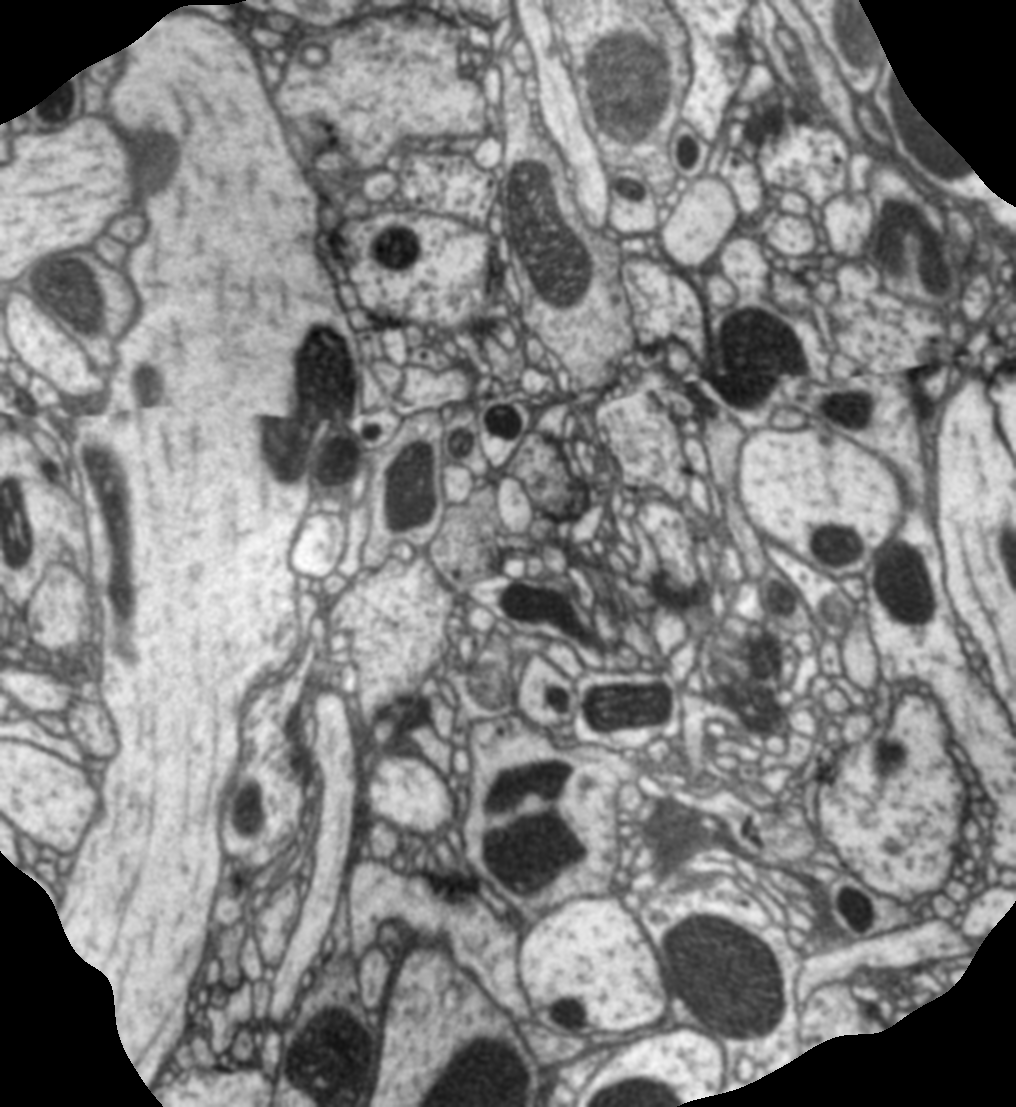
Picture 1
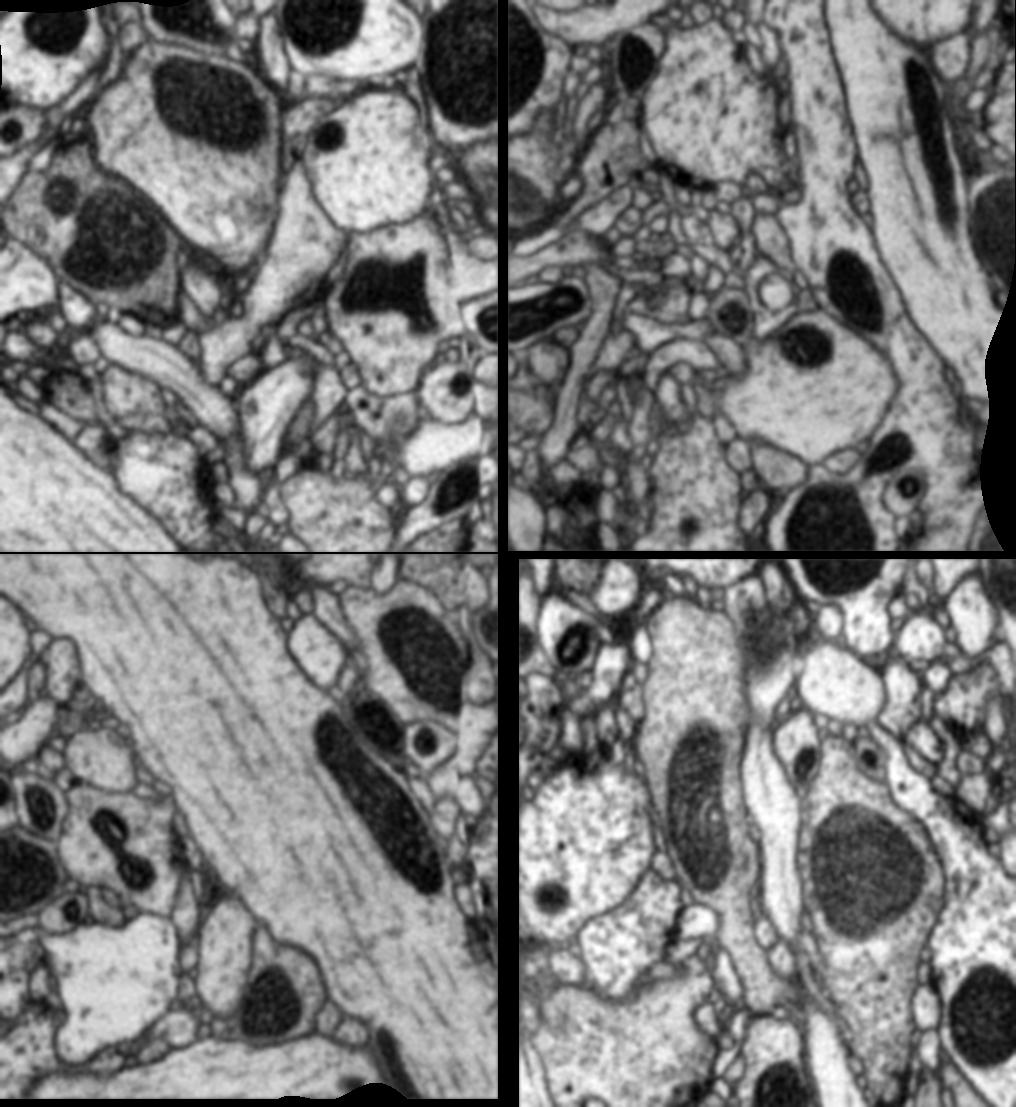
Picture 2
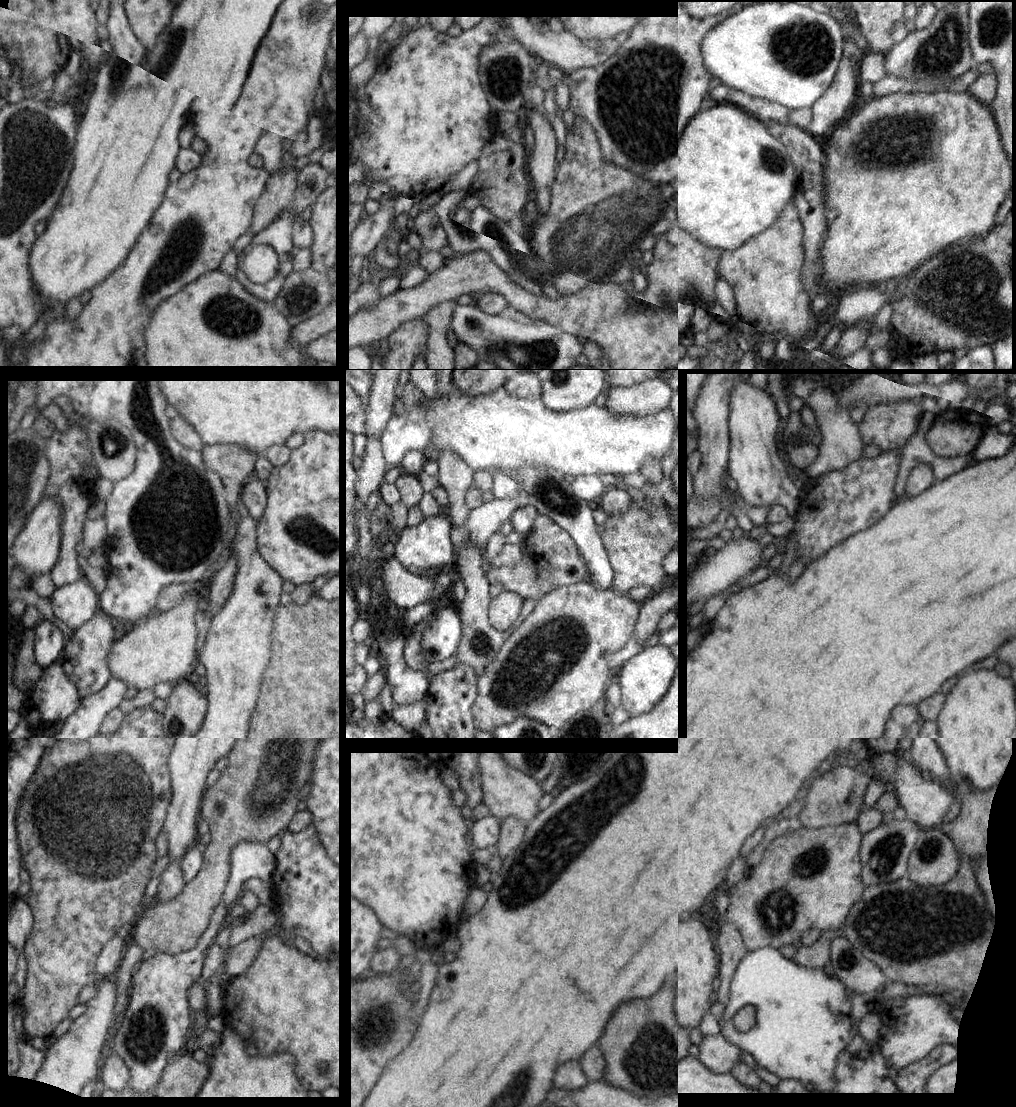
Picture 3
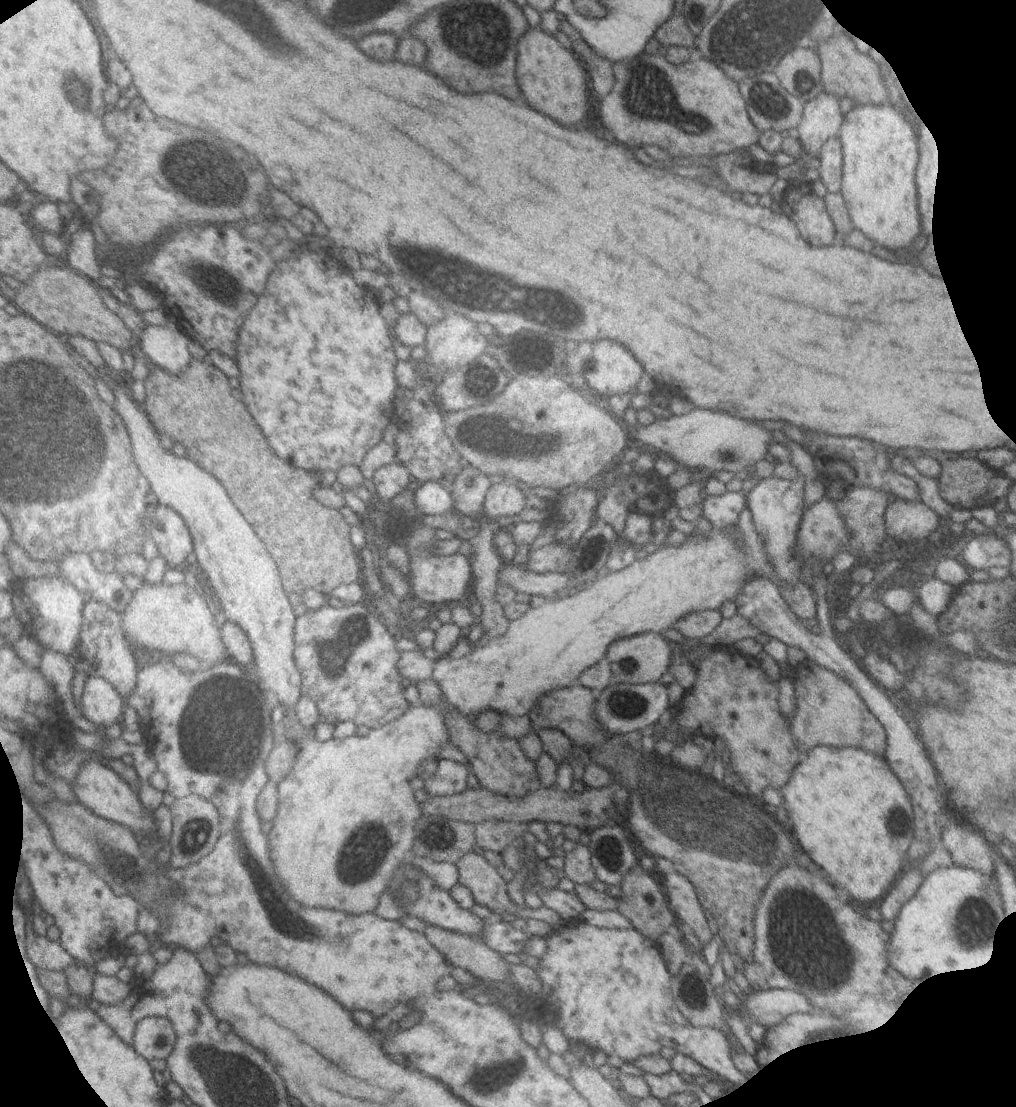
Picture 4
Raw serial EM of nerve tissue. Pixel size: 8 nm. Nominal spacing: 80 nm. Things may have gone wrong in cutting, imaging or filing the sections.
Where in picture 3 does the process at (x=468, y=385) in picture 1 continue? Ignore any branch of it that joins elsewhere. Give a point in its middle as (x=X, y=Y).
(x=506, y=792)

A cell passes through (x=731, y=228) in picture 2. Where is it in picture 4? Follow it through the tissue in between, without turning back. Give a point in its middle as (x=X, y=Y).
(x=488, y=888)

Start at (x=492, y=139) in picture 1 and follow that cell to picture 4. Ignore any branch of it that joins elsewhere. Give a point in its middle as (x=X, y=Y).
(x=164, y=347)

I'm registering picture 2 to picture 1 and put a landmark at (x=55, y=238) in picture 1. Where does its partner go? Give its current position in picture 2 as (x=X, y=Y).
(x=296, y=1049)

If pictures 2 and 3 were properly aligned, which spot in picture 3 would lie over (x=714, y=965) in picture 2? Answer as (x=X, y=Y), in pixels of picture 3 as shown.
(x=234, y=906)

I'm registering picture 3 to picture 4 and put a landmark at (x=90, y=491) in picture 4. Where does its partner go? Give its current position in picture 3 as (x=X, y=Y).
(x=119, y=753)

